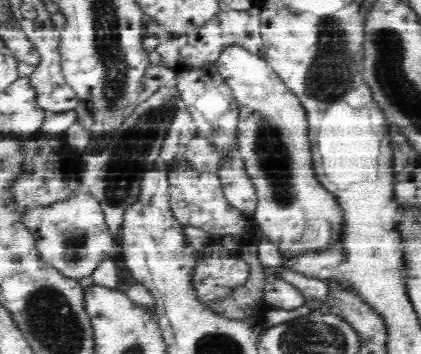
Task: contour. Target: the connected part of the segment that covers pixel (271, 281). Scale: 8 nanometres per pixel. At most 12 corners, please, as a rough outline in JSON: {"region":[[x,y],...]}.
{"region":[[268,275],[263,301],[267,309],[286,311],[307,303],[300,289]]}

